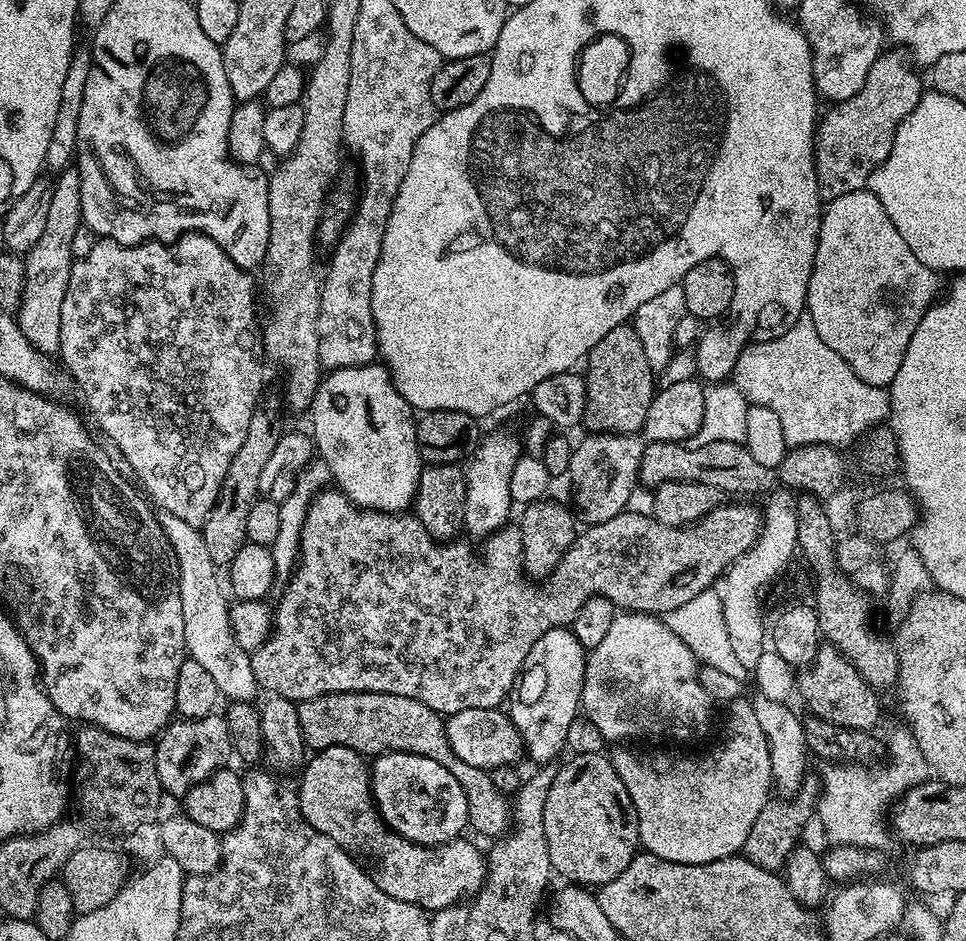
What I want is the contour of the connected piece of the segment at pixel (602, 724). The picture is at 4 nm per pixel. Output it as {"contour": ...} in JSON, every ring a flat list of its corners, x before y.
{"contour":[[629,612,617,615,606,638,587,653,580,706,583,719,585,716,604,740,677,740,688,744,707,734,712,724,714,701,702,686,698,661,690,646,686,646,663,619]]}

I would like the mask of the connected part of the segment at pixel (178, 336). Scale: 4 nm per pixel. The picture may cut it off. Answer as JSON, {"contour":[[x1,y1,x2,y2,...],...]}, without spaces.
{"contour":[[196,232,181,235,180,239,171,242,149,240,147,244,119,244,113,240,100,238,86,258,73,263,70,282,66,286,66,298,62,298,58,356,59,359,64,359,63,367,71,383,75,387,76,384,80,387,85,406,92,411,97,426,108,435,107,443,121,452,126,462,130,462,132,476,140,479,139,487,143,495,160,512,169,512,174,514,174,518,182,518,182,522,190,522,197,526,204,525,217,500,220,499,220,491,230,470,230,464,234,462,234,454,242,450,242,442,246,442,252,416,261,403,260,391,264,388,266,360,262,355,262,336,258,331,258,324,256,328,258,284,257,281,256,284,252,281,252,276,251,271,239,268,228,257,226,250,218,246,218,242]]}

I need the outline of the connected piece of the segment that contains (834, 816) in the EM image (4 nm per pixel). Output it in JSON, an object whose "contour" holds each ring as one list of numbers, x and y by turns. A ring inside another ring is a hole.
{"contour":[[899,727,889,734,888,742,886,740,888,765,885,768,873,767,869,770,864,766,843,762,832,762,825,767,828,769,820,784,818,820,820,816,820,824,824,827,825,834,832,839,833,845,849,844,851,847,883,849,886,813,908,789,925,779,924,756,918,750,911,731],[872,770,873,772,868,772]]}

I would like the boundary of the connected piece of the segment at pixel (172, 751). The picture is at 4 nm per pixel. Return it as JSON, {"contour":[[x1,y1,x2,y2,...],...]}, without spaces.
{"contour":[[213,714,208,717,188,720,173,719,172,723,160,733,155,741,156,769,160,787,176,798,184,797,191,788,198,786,229,763,228,756,233,755,232,738,228,723,223,715]]}

